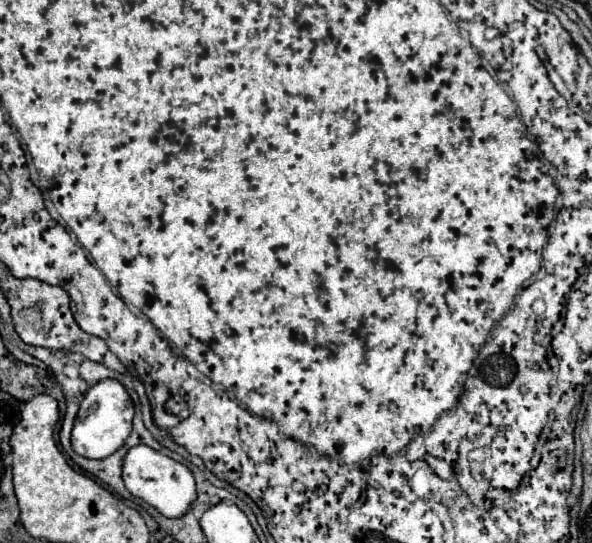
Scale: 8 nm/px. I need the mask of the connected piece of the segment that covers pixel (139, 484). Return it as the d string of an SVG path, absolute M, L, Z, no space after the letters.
M136 445L126 453L122 477L124 477L126 489L134 497L146 501L148 505L158 509L158 513L162 513L164 517L182 517L192 507L192 501L196 501L198 497L192 471L186 465L154 451L148 445Z

